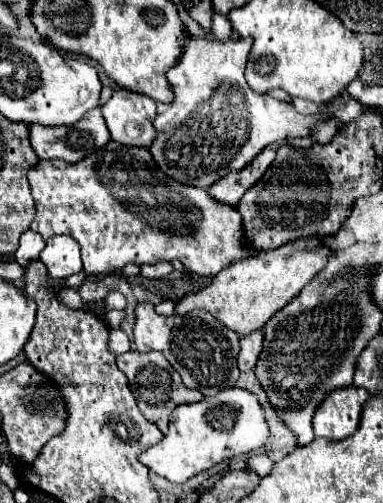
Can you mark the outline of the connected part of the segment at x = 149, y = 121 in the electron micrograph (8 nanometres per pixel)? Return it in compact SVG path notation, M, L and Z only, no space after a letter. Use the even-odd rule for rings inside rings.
M117 88L107 104L101 108L111 140L125 146L149 148L157 138L153 120L157 116L155 100L145 94Z

